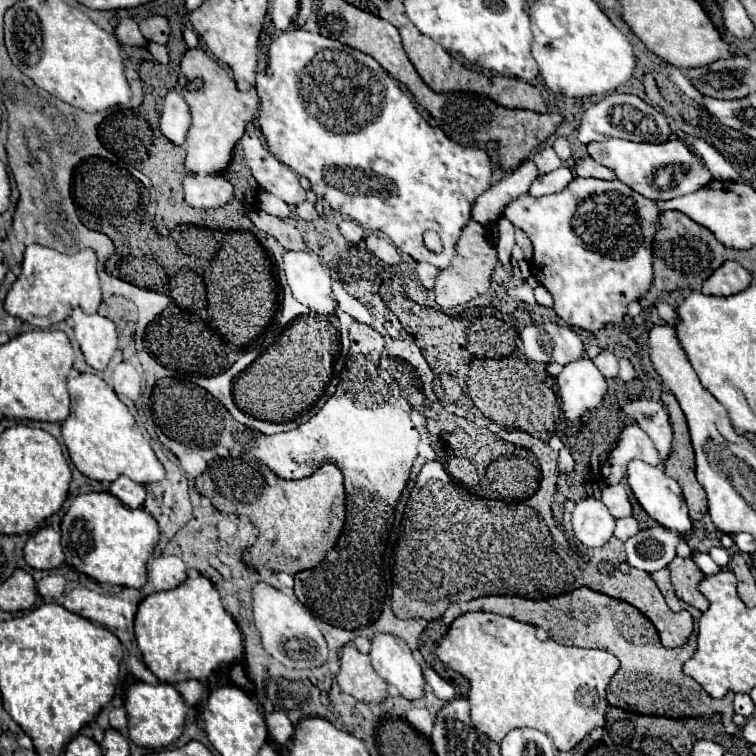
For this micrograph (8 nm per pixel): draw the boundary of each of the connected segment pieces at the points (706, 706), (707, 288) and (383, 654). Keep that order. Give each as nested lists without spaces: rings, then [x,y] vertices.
[[[667,568],[651,572],[651,578],[655,580],[657,588],[661,590],[667,606],[672,611],[687,610],[694,620],[694,630],[689,638],[689,642],[681,648],[663,648],[659,644],[659,636],[655,626],[647,616],[643,616],[635,606],[629,606],[623,600],[605,596],[601,592],[589,590],[589,588],[579,588],[569,594],[557,596],[557,598],[547,598],[547,600],[523,600],[519,596],[485,596],[485,598],[475,598],[471,602],[457,602],[447,608],[443,614],[443,624],[451,626],[451,622],[467,612],[475,610],[485,610],[485,612],[495,612],[503,616],[515,616],[517,620],[531,622],[537,628],[543,628],[551,640],[557,644],[565,646],[579,646],[579,648],[603,648],[611,652],[613,656],[619,658],[621,668],[617,674],[611,678],[607,686],[607,702],[615,708],[635,712],[635,714],[645,714],[645,716],[667,716],[667,718],[685,718],[685,716],[713,716],[721,714],[723,716],[723,726],[725,732],[735,734],[737,726],[731,722],[733,718],[733,692],[727,692],[721,700],[715,700],[707,696],[707,692],[689,676],[683,674],[683,664],[691,658],[693,650],[697,648],[698,622],[701,612],[685,602],[679,602],[675,598],[675,591],[669,582],[670,572]]]
[[[723,262],[705,282],[701,292],[711,296],[731,296],[745,290],[751,282],[751,274],[739,262]]]
[[[377,632],[371,638],[369,656],[375,672],[387,684],[395,686],[403,698],[415,700],[423,696],[425,680],[421,664],[413,658],[411,648],[399,636]]]

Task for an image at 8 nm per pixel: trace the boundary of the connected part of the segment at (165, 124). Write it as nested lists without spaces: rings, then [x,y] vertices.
[[[169,92],[163,102],[163,112],[161,112],[161,132],[177,146],[185,142],[187,130],[189,130],[189,108],[185,100],[177,92]]]

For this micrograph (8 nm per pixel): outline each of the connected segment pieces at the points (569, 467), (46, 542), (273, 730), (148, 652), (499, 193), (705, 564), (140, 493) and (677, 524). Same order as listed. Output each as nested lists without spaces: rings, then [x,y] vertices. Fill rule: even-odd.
[[[567,448],[559,450],[559,470],[561,472],[571,472],[574,468],[575,461],[571,452]]]
[[[51,526],[39,528],[25,544],[25,562],[35,570],[55,570],[63,560],[59,532]]]
[[[271,712],[271,714],[267,714],[265,722],[267,722],[269,736],[275,742],[285,744],[293,736],[293,724],[291,724],[291,720],[283,712]]]
[[[191,576],[179,588],[171,592],[155,592],[147,596],[137,610],[135,616],[135,638],[143,656],[145,666],[159,678],[159,682],[177,684],[183,680],[201,680],[241,658],[243,654],[243,636],[237,622],[225,612],[219,592],[205,576]]]
[[[525,160],[517,170],[507,174],[503,180],[491,184],[489,190],[485,190],[475,198],[471,216],[483,226],[495,224],[507,204],[517,200],[521,194],[529,192],[529,186],[537,176],[539,174],[535,164],[531,160]]]
[[[693,552],[693,562],[701,568],[701,572],[703,574],[715,574],[715,572],[719,572],[719,566],[705,554],[705,552]]]
[[[121,476],[111,484],[111,494],[129,508],[141,508],[145,502],[145,486],[133,482],[127,476]]]
[[[631,460],[629,468],[627,468],[627,484],[633,490],[639,504],[643,506],[643,510],[653,520],[657,520],[661,526],[675,530],[675,532],[689,532],[693,528],[691,518],[687,514],[687,504],[685,504],[683,494],[681,494],[681,486],[673,478],[669,478],[661,468],[645,464],[641,460]]]

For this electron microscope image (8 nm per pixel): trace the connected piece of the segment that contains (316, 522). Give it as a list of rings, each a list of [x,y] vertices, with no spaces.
[[[217,458],[209,462],[207,470],[197,478],[195,488],[199,494],[211,500],[211,504],[223,512],[223,514],[235,514],[245,516],[253,522],[253,526],[259,530],[257,544],[251,546],[247,554],[249,566],[265,566],[275,572],[287,572],[295,574],[307,568],[317,566],[327,552],[335,546],[339,532],[343,528],[345,518],[345,490],[343,490],[343,476],[341,470],[335,464],[323,464],[317,472],[313,472],[307,478],[301,480],[283,480],[275,476],[265,464],[261,462],[243,462],[233,458]]]

